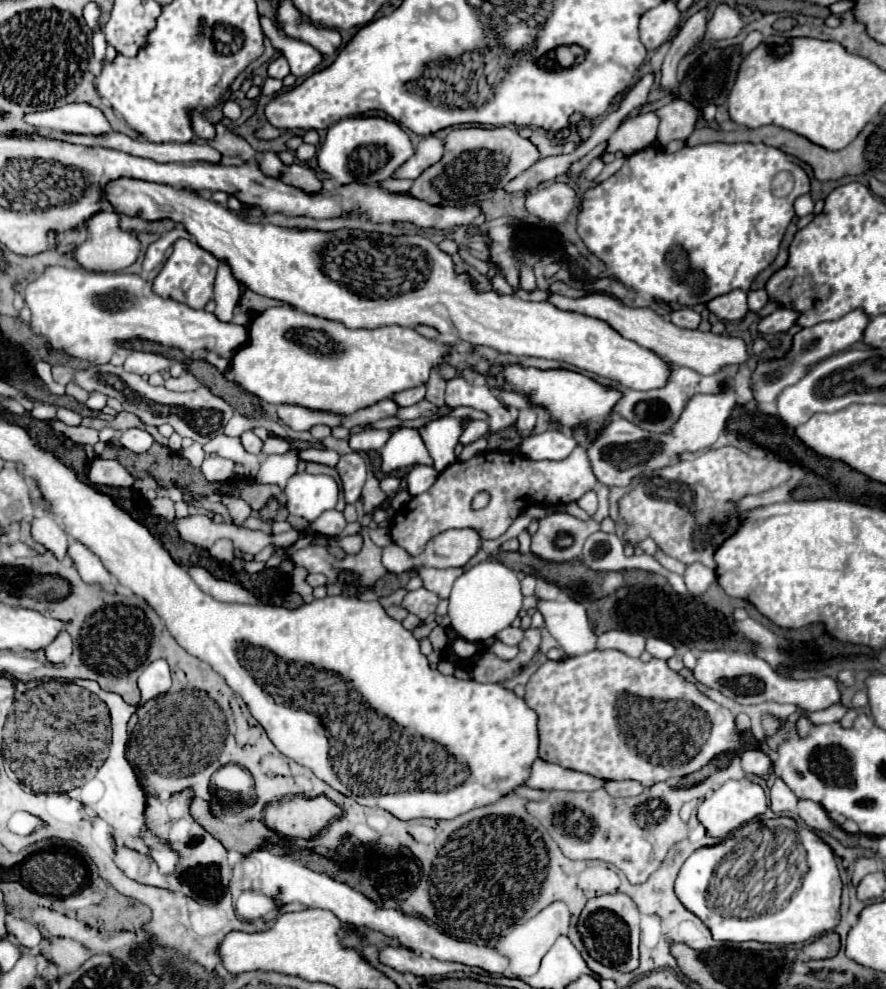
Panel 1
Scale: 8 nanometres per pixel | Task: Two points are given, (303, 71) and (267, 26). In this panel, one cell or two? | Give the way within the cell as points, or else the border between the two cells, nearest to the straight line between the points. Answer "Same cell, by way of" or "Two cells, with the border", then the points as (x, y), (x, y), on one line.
Same cell, by way of (297, 71), (294, 60)

